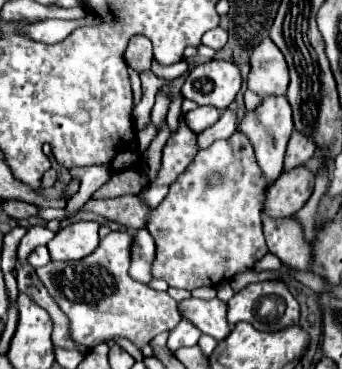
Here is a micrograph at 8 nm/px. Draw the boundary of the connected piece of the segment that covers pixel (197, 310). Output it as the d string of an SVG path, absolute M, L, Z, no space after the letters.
M188 298L178 304L182 318L194 322L202 334L208 334L216 340L224 340L230 334L230 324L226 322L226 302L212 298L212 300L198 300Z

